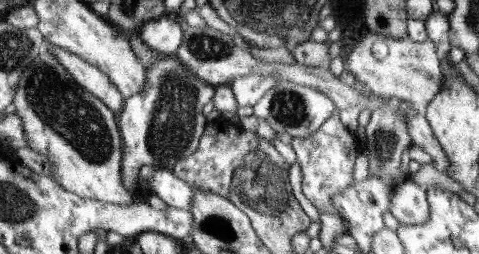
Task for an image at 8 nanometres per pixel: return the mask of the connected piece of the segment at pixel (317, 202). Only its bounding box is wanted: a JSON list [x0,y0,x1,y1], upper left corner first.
[291,109,364,216]

